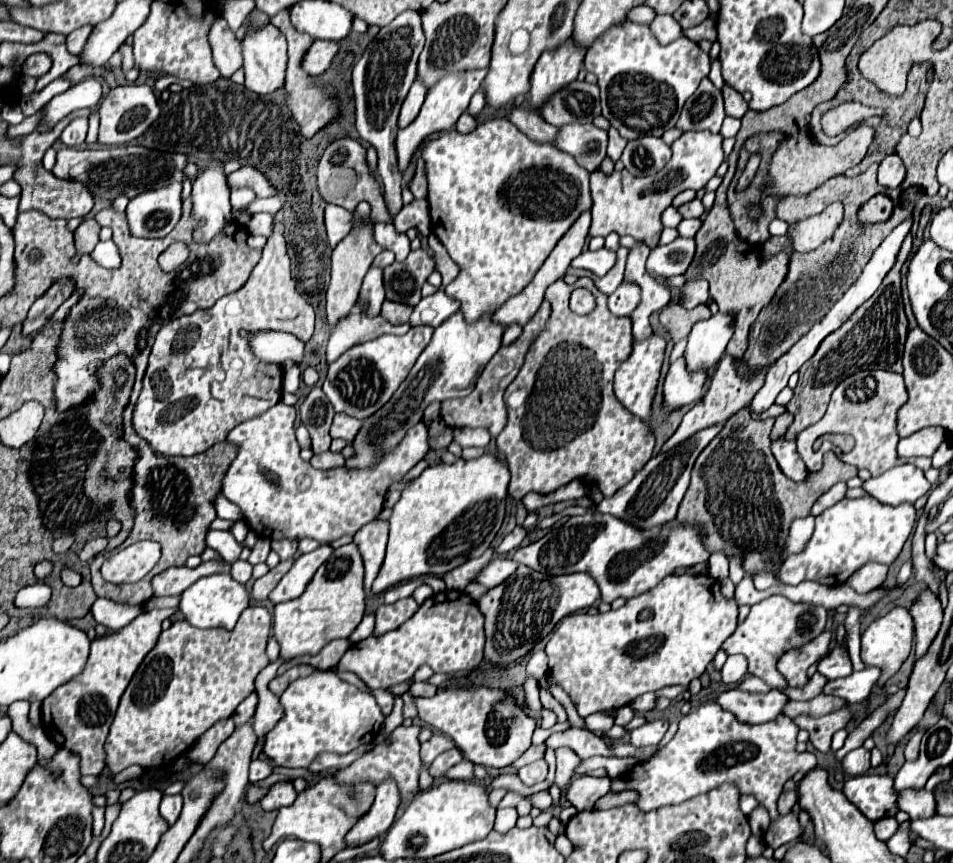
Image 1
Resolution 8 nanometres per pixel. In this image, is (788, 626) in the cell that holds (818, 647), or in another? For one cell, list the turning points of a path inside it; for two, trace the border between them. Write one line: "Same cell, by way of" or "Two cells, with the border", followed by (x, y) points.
Two cells, with the border (776, 666), (779, 658), (786, 651), (804, 646), (813, 638), (819, 636), (819, 634), (822, 634), (827, 628)

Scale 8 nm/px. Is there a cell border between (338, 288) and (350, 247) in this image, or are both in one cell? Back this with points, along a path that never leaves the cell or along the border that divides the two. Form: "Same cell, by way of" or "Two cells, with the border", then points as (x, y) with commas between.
Same cell, by way of (350, 268)

